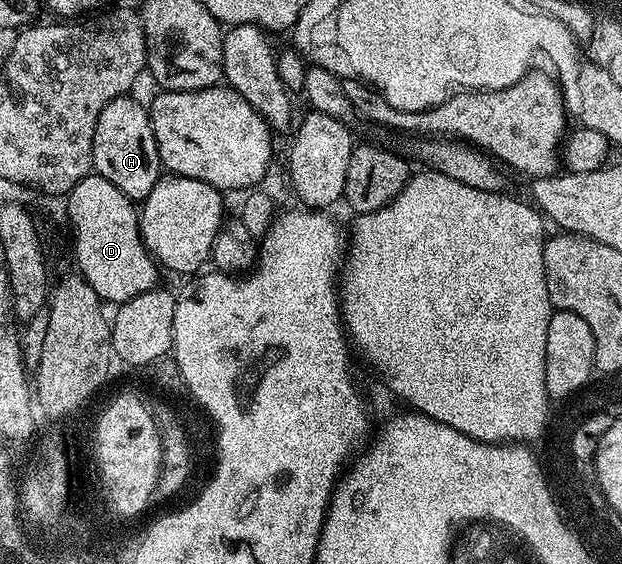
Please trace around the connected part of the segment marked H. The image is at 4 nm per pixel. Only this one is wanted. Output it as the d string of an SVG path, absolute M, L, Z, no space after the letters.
M133 95L116 97L107 103L107 107L103 107L99 123L95 123L93 169L135 203L144 201L151 187L155 187L162 177L163 166L149 122L149 110L144 104L140 105Z

